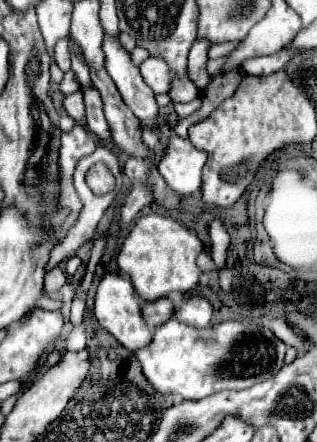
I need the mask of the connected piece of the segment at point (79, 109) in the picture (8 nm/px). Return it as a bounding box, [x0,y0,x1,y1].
[63,90,85,122]

